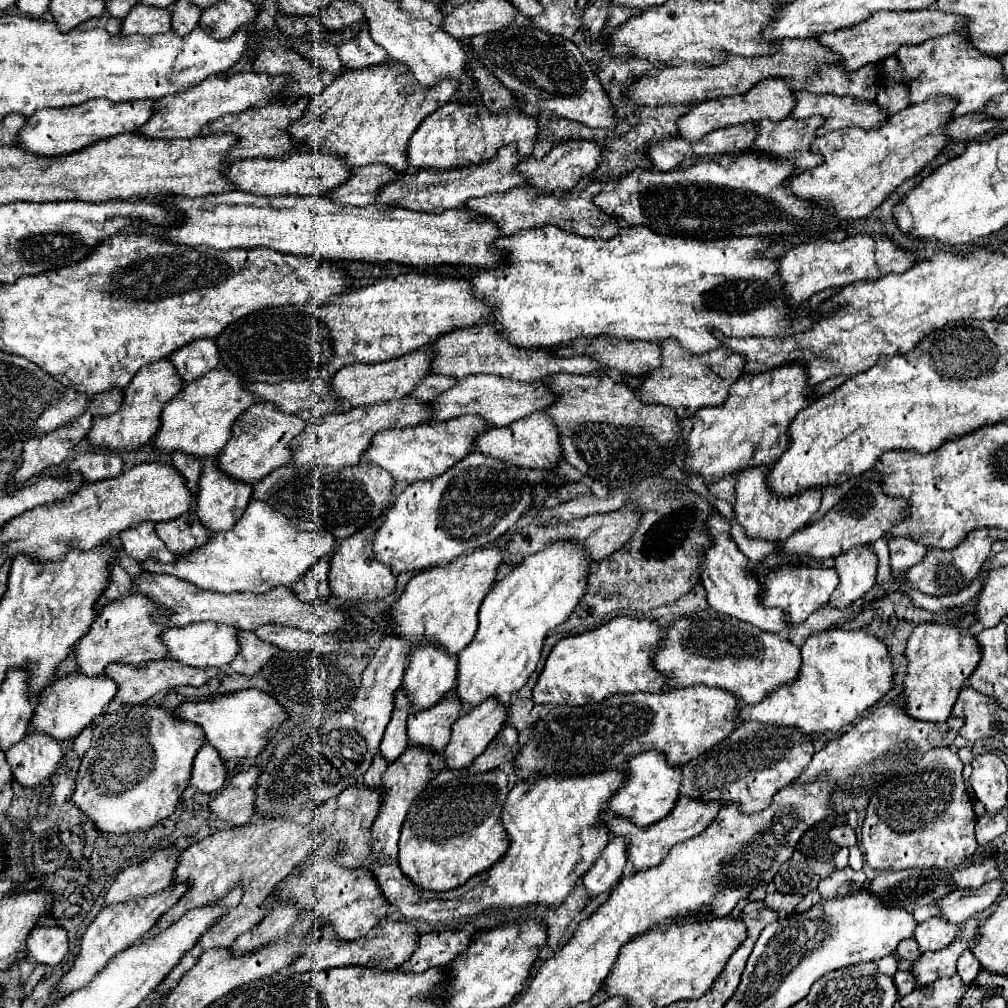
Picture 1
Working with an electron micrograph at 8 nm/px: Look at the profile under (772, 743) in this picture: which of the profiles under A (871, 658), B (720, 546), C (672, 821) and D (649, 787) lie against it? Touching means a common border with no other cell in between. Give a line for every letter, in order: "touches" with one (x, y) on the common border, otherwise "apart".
A: touches (777, 724)
B: apart
C: touches (702, 799)
D: touches (681, 781)

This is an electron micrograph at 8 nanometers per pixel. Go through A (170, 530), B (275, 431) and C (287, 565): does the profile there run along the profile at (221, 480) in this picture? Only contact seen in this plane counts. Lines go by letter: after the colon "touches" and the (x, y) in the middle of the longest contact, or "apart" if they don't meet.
A: touches (201, 522)
B: touches (229, 473)
C: touches (236, 521)

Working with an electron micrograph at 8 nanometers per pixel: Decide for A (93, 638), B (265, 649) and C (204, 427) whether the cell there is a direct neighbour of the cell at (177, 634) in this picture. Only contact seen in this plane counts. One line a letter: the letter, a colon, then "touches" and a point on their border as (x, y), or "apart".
A: touches (164, 641)
B: touches (239, 650)
C: apart

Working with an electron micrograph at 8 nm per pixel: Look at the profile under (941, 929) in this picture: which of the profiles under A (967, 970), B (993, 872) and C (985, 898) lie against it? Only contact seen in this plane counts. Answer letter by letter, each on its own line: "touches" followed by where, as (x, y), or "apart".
A: apart
B: apart
C: touches (948, 919)

